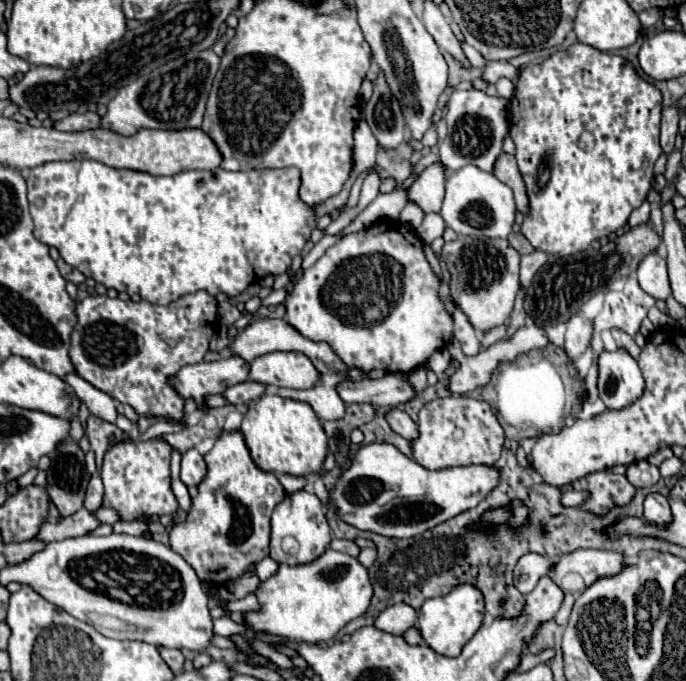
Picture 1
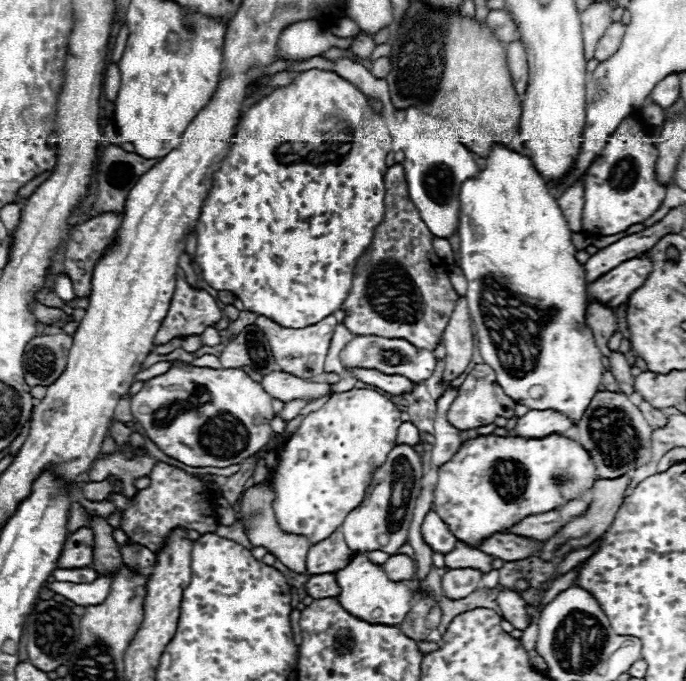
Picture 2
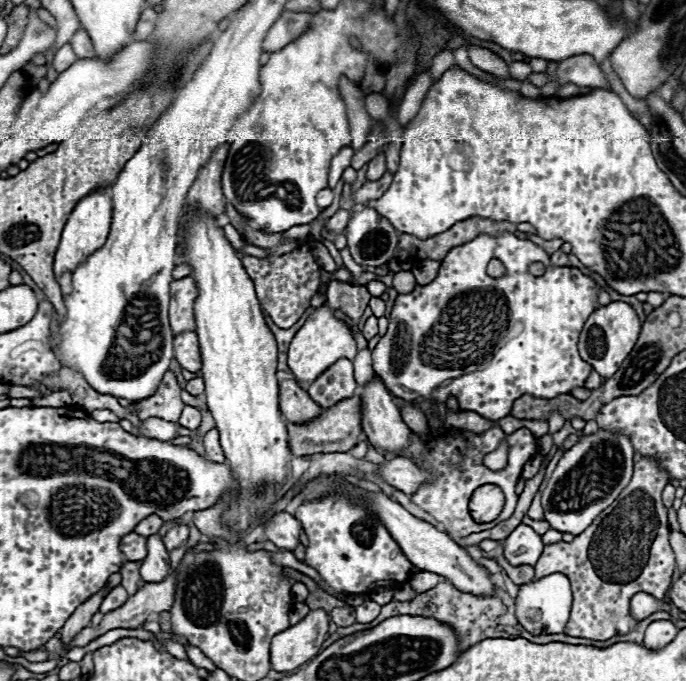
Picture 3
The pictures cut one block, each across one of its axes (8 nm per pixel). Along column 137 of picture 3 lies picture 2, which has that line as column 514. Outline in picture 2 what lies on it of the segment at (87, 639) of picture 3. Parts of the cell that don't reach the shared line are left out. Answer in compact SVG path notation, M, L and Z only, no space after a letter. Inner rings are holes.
M502 590L502 592L498 592L496 602L498 602L500 610L502 610L502 618L504 620L508 620L518 630L526 630L526 626L528 626L526 602L516 592Z

